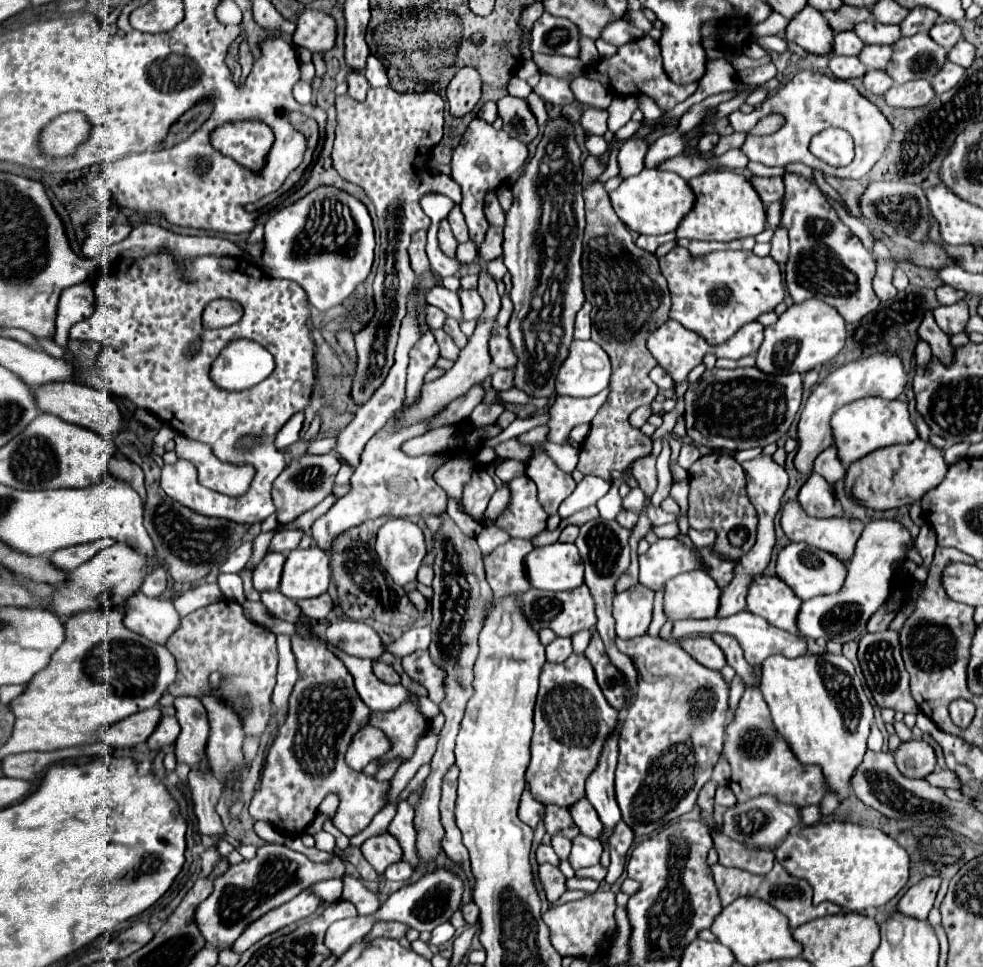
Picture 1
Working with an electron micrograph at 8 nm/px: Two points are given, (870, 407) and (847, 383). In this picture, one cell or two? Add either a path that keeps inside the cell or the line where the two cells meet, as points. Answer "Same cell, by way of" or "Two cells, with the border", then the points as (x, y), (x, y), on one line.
Two cells, with the border (835, 445), (831, 418), (844, 405), (866, 397), (881, 397), (882, 399), (889, 400), (898, 398)

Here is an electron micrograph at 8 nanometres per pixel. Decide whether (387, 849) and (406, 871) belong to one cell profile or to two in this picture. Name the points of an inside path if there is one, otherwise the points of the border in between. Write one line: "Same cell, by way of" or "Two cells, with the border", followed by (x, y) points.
Two cells, with the border (383, 875), (385, 873), (385, 870), (390, 865), (392, 865), (392, 863), (399, 863), (402, 860)

